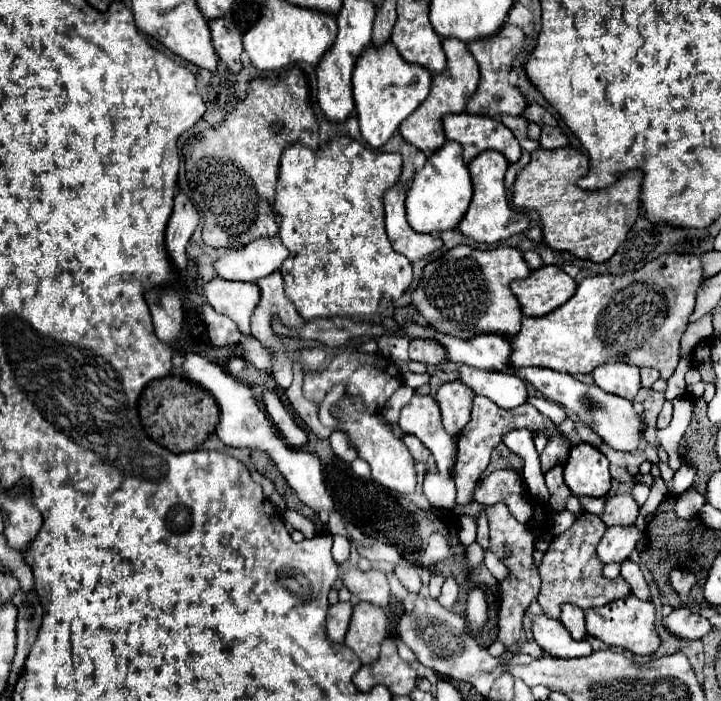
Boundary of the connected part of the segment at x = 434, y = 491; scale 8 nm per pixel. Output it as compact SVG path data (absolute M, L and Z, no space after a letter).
M425 473L423 493L429 503L437 509L453 509L455 507L455 485L449 473Z

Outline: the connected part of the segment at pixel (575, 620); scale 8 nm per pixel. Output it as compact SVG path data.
M571 603L561 605L561 617L559 617L559 621L565 625L565 629L571 633L573 639L581 641L587 635L585 615L583 615L583 611L577 605L571 605Z

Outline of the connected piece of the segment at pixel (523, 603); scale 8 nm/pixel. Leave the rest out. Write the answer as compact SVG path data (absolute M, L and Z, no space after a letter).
M469 503L463 507L455 507L457 515L471 515L477 517L479 513L487 513L489 517L489 549L497 555L497 559L507 567L507 577L501 581L501 609L499 609L499 639L505 643L505 647L517 643L521 637L521 621L531 605L531 601L537 599L539 593L539 573L533 561L533 533L529 531L527 525L521 525L505 507L505 503L495 503L495 505L479 505L479 503Z

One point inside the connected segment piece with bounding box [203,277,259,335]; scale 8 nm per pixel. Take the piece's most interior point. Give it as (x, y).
(236, 300)

